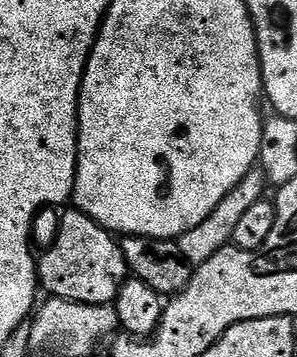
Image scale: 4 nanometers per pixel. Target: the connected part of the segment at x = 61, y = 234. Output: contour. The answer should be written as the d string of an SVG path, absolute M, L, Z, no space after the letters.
M69 209L57 227L53 244L46 249L45 256L40 256L37 277L52 298L87 306L107 306L116 304L121 286L127 281L127 268L120 242L82 211Z

